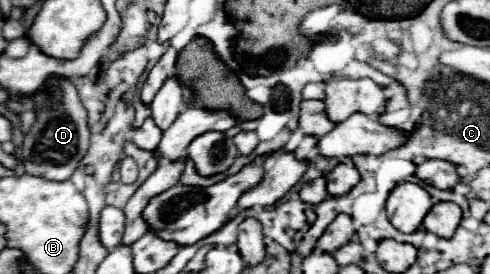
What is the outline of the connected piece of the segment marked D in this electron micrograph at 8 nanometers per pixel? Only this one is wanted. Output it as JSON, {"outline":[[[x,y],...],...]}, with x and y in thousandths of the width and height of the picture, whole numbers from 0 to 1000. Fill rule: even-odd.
{"outline":[[[100,292],[96,336],[71,350],[71,409],[76,453],[55,482],[39,547],[39,577],[55,635],[129,664],[157,620],[182,533],[178,401],[165,380],[157,321],[145,292]]]}

